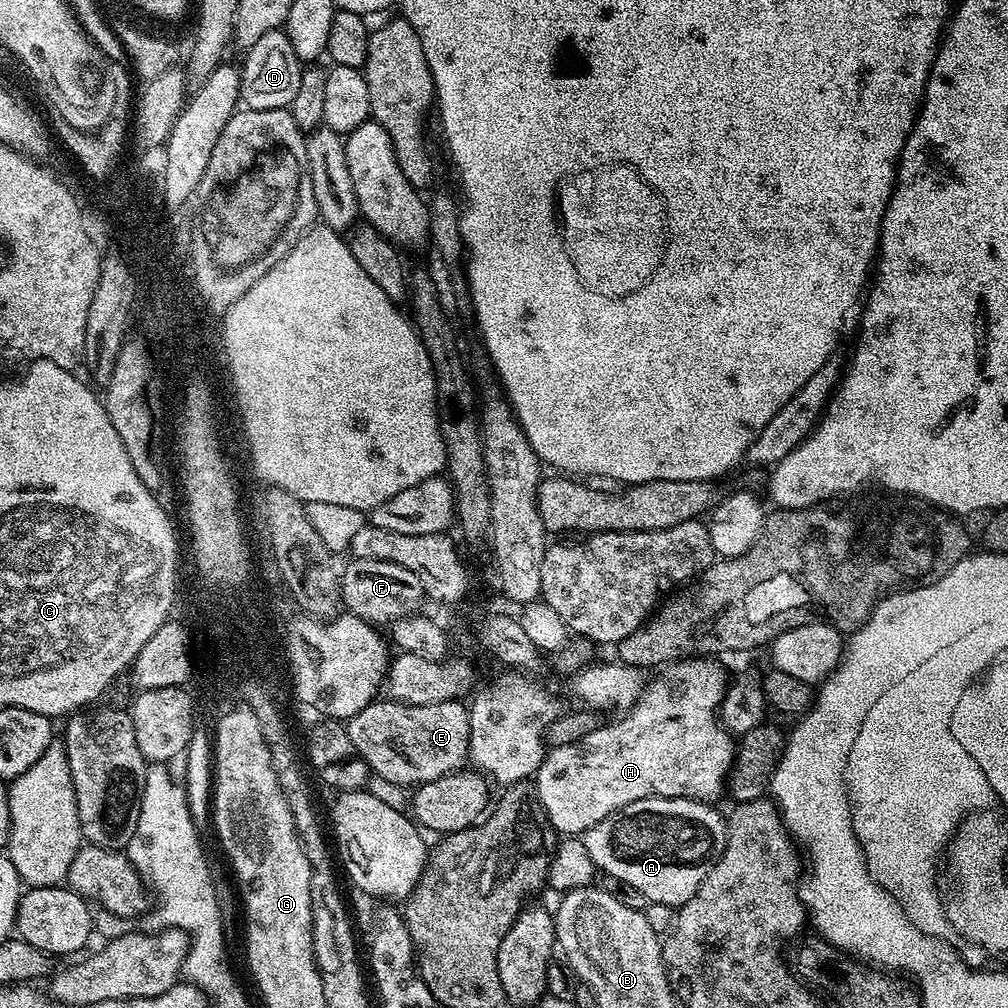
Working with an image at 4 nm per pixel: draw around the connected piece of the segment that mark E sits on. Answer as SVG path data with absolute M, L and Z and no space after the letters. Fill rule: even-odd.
M377 698L346 722L354 750L388 784L412 784L419 786L434 778L442 778L451 772L461 771L469 763L470 718L467 707L459 699L436 702L433 705L404 704L391 698ZM400 756L408 764L400 764Z

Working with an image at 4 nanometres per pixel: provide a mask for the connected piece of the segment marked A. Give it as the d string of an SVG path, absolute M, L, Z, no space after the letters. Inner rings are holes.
M651 796L650 798L642 798L638 802L630 802L630 806L622 806L616 812L612 812L606 818L602 818L602 822L598 822L588 832L583 833L582 839L586 850L590 850L590 858L596 863L597 869L601 873L604 872L608 876L613 876L616 882L634 886L639 893L644 894L649 905L665 904L671 910L679 909L681 904L690 902L690 898L694 898L694 894L698 890L698 886L706 878L706 874L710 874L710 870L718 862L718 858L722 854L722 850L726 846L726 838L728 837L727 819L713 806L711 803L702 800L687 800L686 798L674 798L673 796Z

